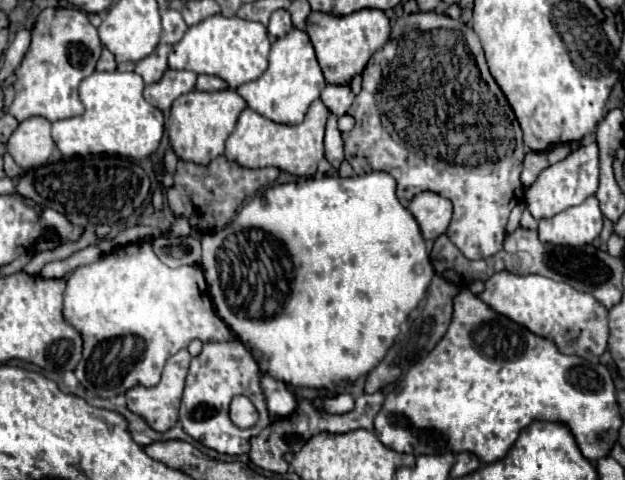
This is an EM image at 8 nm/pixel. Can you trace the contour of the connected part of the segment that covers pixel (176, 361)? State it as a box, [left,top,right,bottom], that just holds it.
[126,350,190,432]

